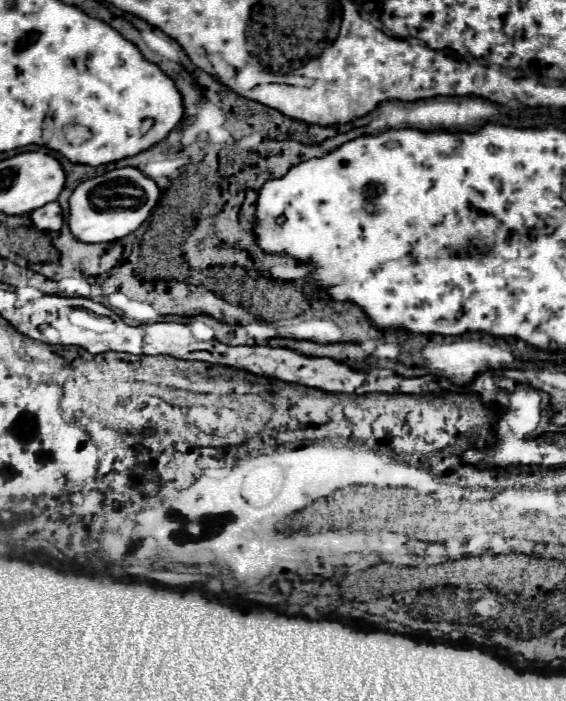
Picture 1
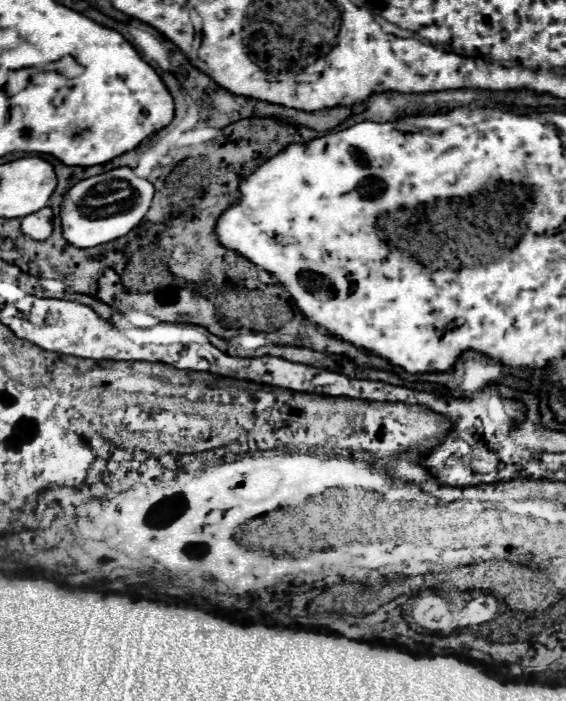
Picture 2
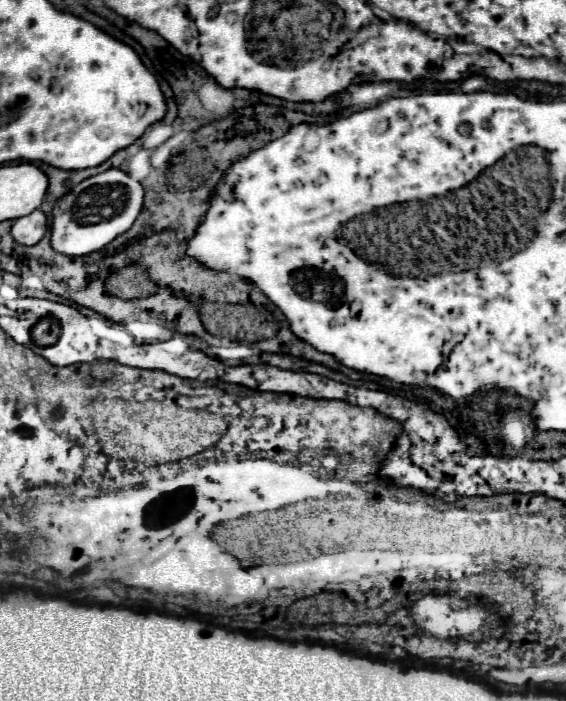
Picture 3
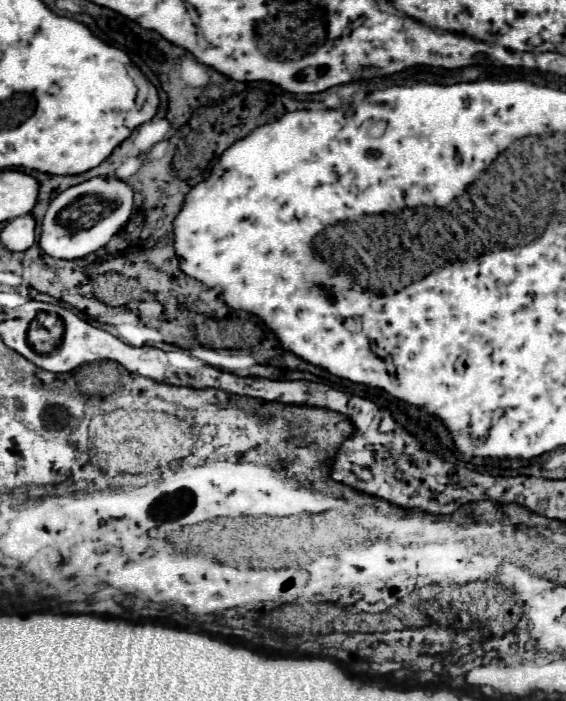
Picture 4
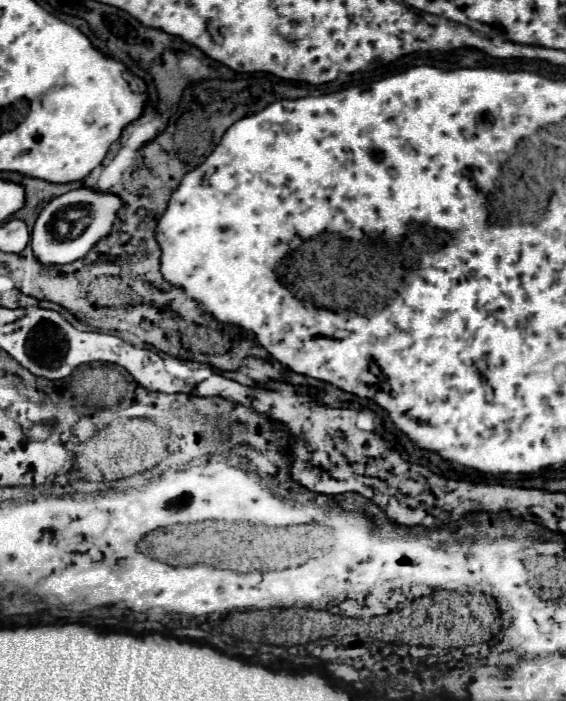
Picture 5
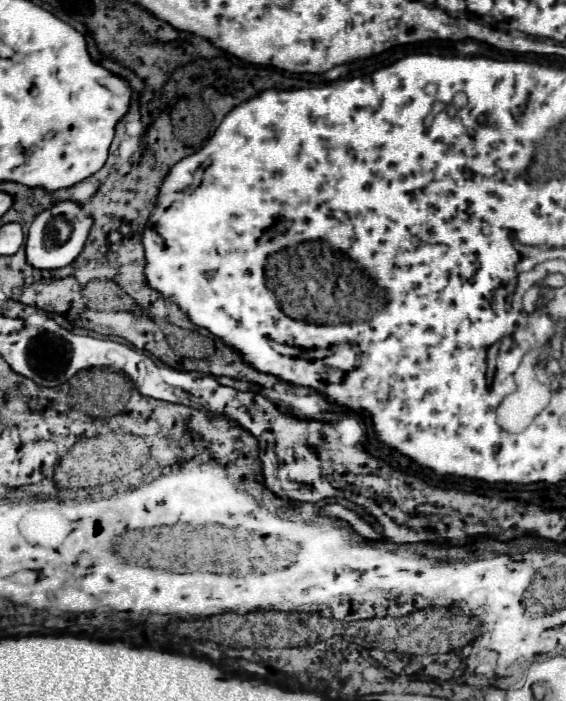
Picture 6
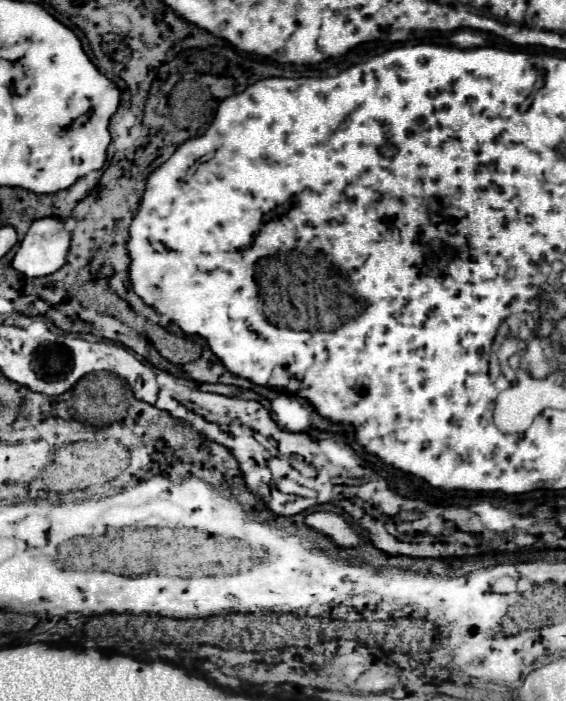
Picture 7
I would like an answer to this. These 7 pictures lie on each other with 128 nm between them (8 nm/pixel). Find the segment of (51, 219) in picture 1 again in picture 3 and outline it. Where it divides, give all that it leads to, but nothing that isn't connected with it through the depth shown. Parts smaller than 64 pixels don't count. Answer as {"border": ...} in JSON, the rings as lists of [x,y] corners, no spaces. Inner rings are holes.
{"border":[[[42,210],[16,218],[12,224],[12,236],[16,238],[16,242],[20,242],[24,246],[38,244],[44,238],[46,230],[48,230],[48,218]]]}

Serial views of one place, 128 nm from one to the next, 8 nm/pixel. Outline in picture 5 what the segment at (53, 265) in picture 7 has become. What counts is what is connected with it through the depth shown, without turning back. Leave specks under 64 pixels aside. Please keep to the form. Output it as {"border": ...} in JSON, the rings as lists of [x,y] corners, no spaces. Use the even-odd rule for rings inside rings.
{"border":[[[94,188],[70,190],[46,204],[32,228],[32,252],[42,264],[70,264],[84,258],[98,240],[106,238],[122,208],[122,198]]]}

